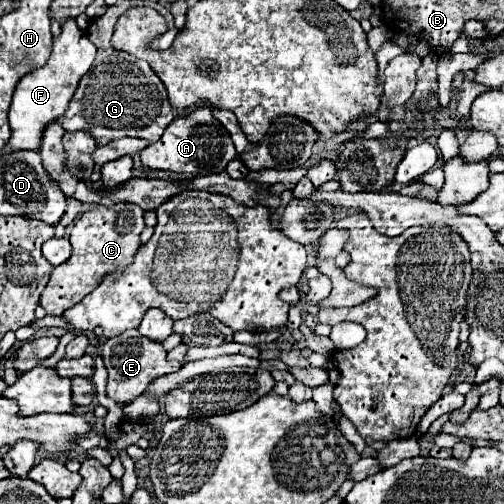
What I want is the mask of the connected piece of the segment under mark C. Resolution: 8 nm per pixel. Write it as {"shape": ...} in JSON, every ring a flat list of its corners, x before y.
{"shape":[[117,203,115,207,97,205,93,211,83,213,75,221,75,225,71,229,71,237,69,237,71,245,73,245,73,255,69,257,69,261,65,261,63,265,59,265,59,267,53,269,49,283,43,289,43,293,41,293,39,305,47,311,47,315,63,315,71,305,77,305,87,293,91,293,103,281,105,275,117,273,117,271,123,271,125,267,129,267,133,263,135,251,141,245,139,235,143,231,143,227,145,227,145,223,143,223,143,211,141,211,139,205,133,205,133,203]]}

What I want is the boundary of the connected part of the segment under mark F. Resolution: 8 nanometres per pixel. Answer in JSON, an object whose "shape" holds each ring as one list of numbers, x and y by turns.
{"shape":[[73,19,65,21,65,25,61,27,61,35,53,41,53,53,51,53,47,65,25,75,15,89,13,103,9,109,9,125,11,125,9,147,11,147,11,151,23,151,23,149,39,151,45,127,51,121,57,121,67,111,67,107,75,95,75,87,77,87,79,79,89,71,89,67,95,59,95,53,97,53,95,45,77,27,77,23]]}

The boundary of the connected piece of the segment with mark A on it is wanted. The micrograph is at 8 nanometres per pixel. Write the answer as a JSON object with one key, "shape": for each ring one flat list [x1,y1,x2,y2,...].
{"shape":[[201,107,187,117,177,117,167,127,163,137,151,143,141,151,141,163,147,169,163,169,173,173,191,173,191,175,211,175,225,169,223,165,237,159,237,151,233,147,227,129,211,115,209,107]]}

